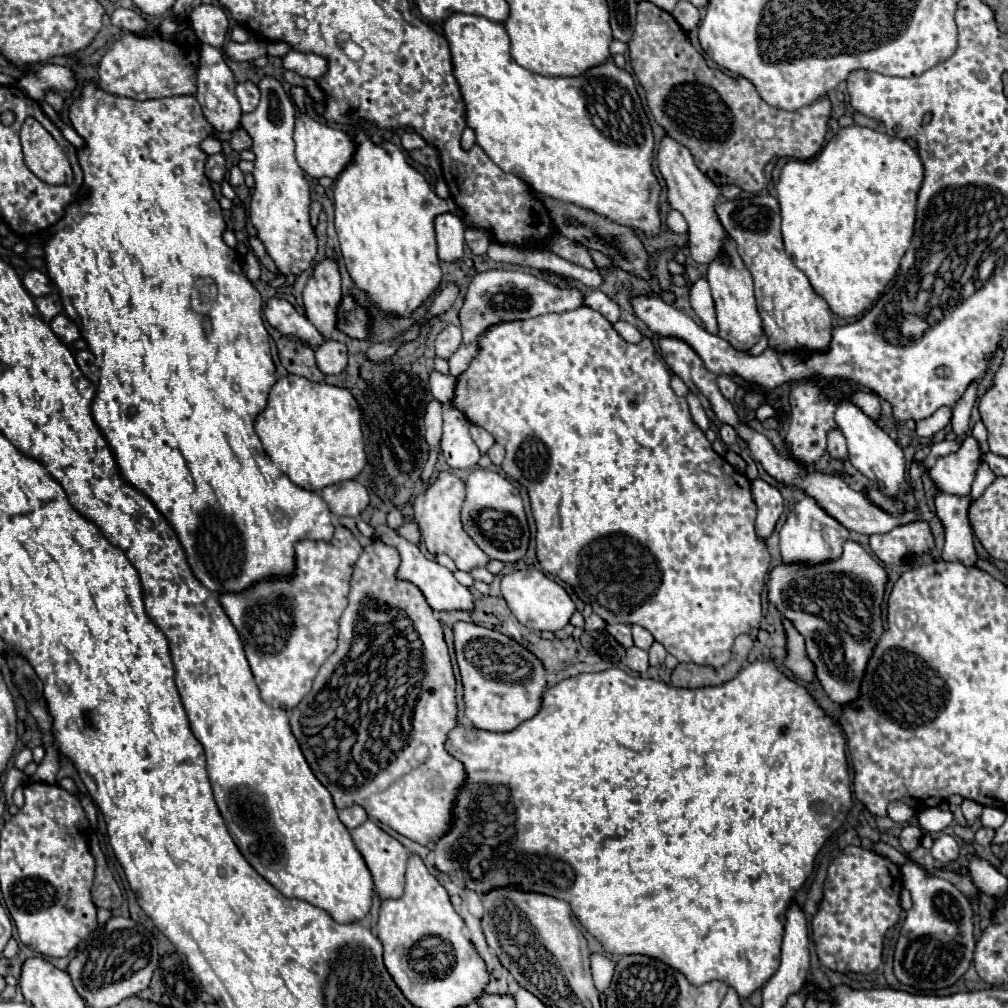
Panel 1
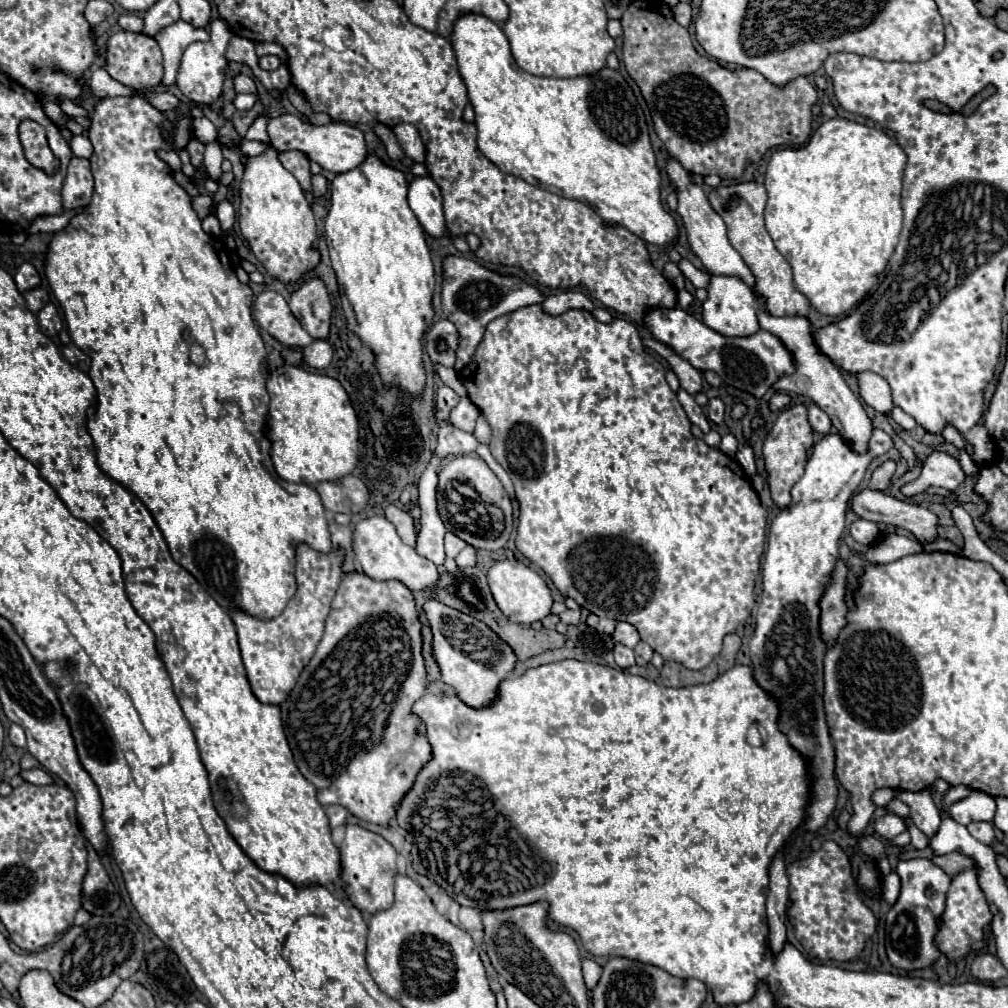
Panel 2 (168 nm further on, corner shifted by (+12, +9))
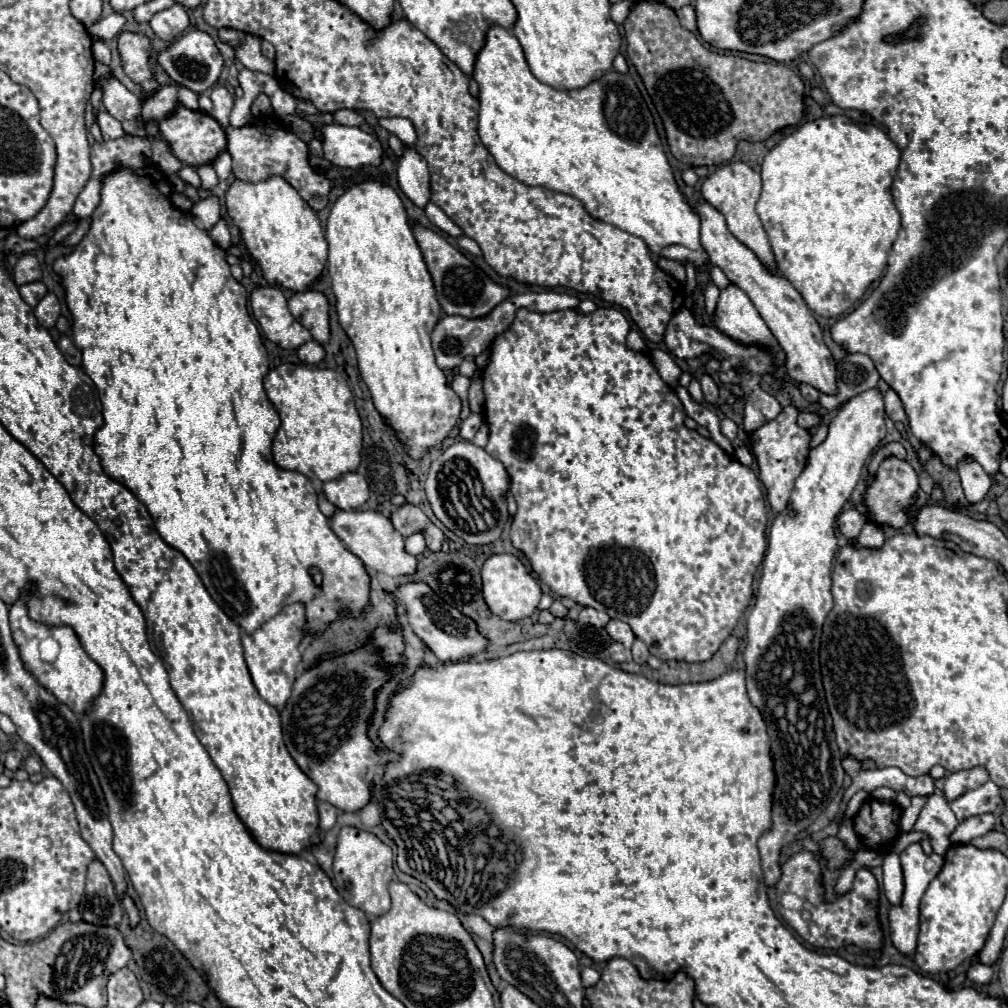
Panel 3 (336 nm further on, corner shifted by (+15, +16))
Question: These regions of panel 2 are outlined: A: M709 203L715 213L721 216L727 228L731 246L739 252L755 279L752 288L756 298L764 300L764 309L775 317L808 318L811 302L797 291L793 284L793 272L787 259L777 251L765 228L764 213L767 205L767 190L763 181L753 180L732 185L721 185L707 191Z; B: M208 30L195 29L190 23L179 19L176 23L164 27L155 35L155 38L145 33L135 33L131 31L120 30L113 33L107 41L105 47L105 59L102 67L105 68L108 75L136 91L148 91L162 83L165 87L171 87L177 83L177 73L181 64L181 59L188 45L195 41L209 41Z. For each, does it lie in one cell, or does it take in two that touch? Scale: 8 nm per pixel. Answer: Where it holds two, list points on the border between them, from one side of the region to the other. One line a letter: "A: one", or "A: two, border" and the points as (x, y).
A: one
B: two, border (155, 38), (154, 40), (160, 48), (164, 61), (161, 82)

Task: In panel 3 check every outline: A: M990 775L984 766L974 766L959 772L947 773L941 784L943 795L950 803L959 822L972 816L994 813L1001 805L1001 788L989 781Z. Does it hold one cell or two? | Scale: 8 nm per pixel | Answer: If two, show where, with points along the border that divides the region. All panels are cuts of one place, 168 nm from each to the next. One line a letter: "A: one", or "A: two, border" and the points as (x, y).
A: two, border (989, 781), (962, 793), (950, 803)

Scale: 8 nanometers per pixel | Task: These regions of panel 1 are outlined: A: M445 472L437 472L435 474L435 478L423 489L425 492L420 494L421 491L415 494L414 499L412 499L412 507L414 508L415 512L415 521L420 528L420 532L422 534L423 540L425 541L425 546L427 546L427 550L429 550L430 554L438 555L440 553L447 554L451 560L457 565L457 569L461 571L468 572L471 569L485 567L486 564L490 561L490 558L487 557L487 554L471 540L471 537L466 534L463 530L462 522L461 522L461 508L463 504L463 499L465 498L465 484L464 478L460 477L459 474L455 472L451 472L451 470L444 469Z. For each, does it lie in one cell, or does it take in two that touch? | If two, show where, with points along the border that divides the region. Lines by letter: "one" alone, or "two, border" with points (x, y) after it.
A: one

